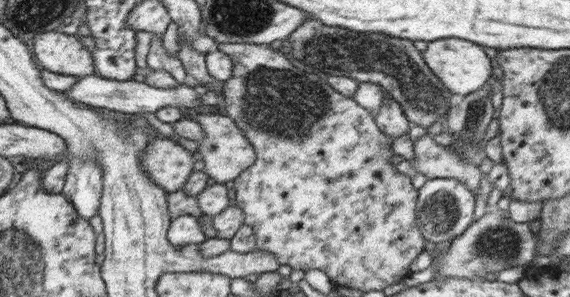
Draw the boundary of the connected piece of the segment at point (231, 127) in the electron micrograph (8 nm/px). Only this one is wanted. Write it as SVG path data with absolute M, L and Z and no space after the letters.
M208 112L208 115L197 114L191 119L200 125L203 132L203 139L199 142L196 152L197 159L204 161L203 171L216 182L225 184L235 181L240 173L254 164L255 150L230 116Z

